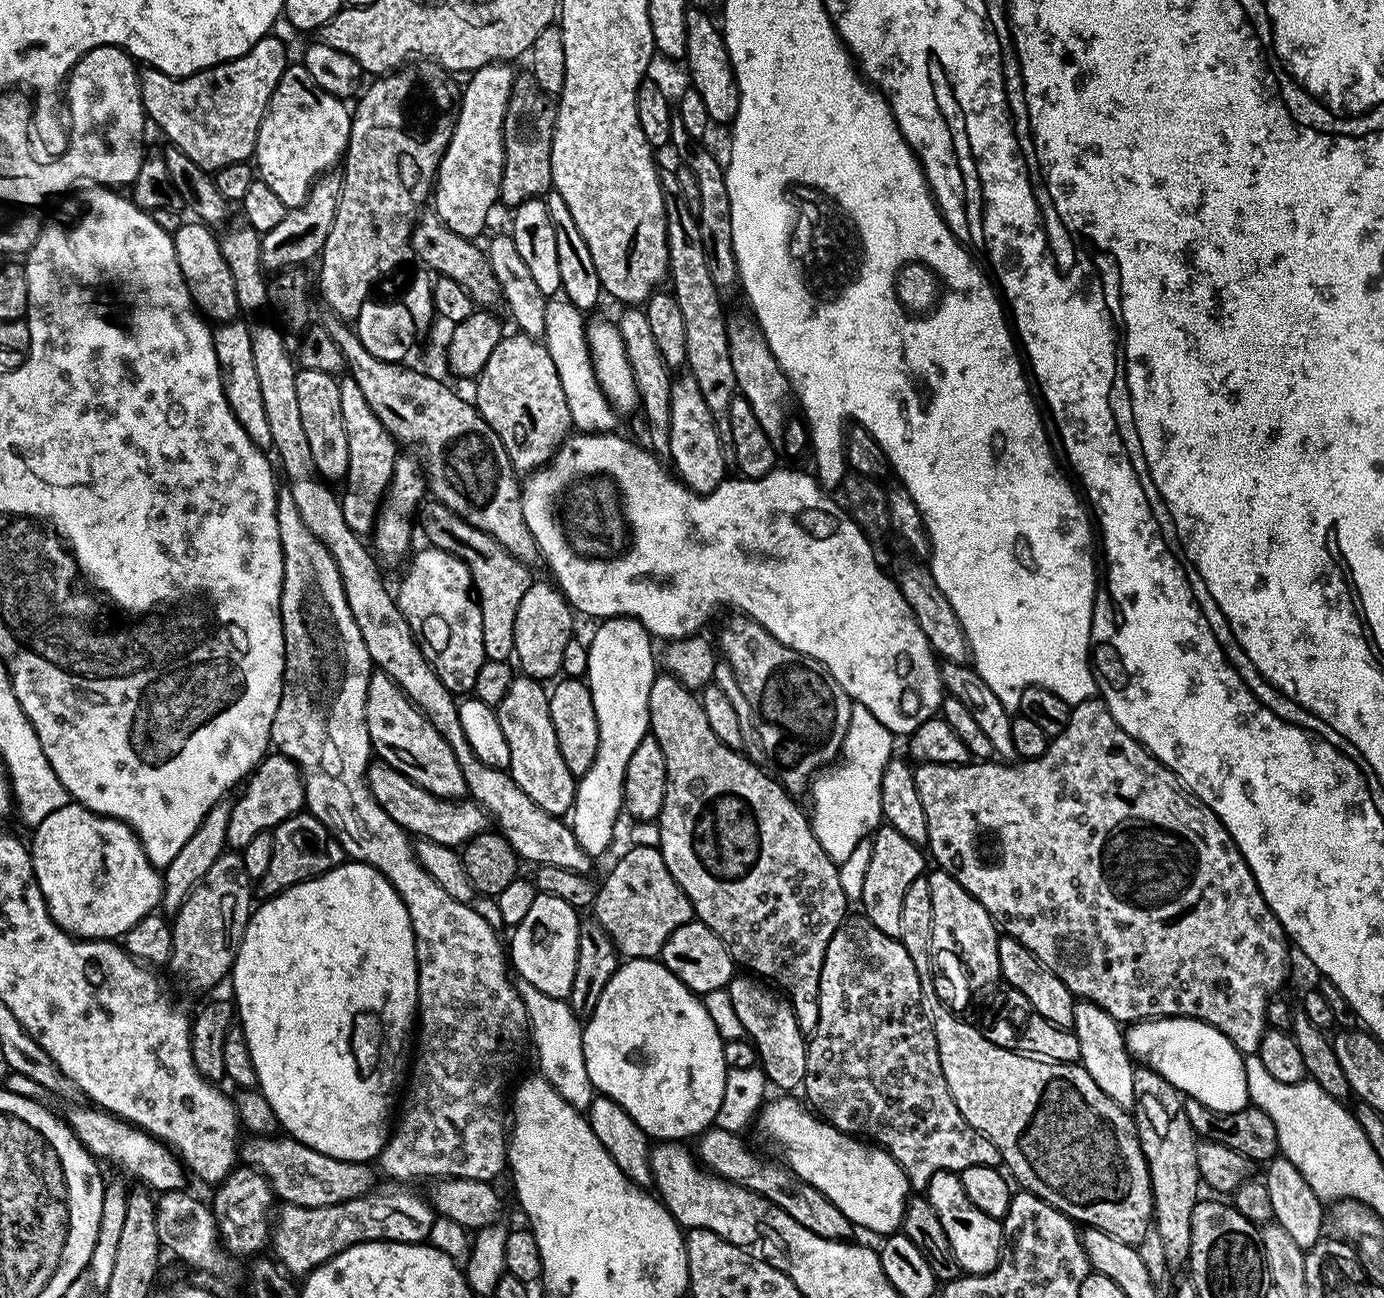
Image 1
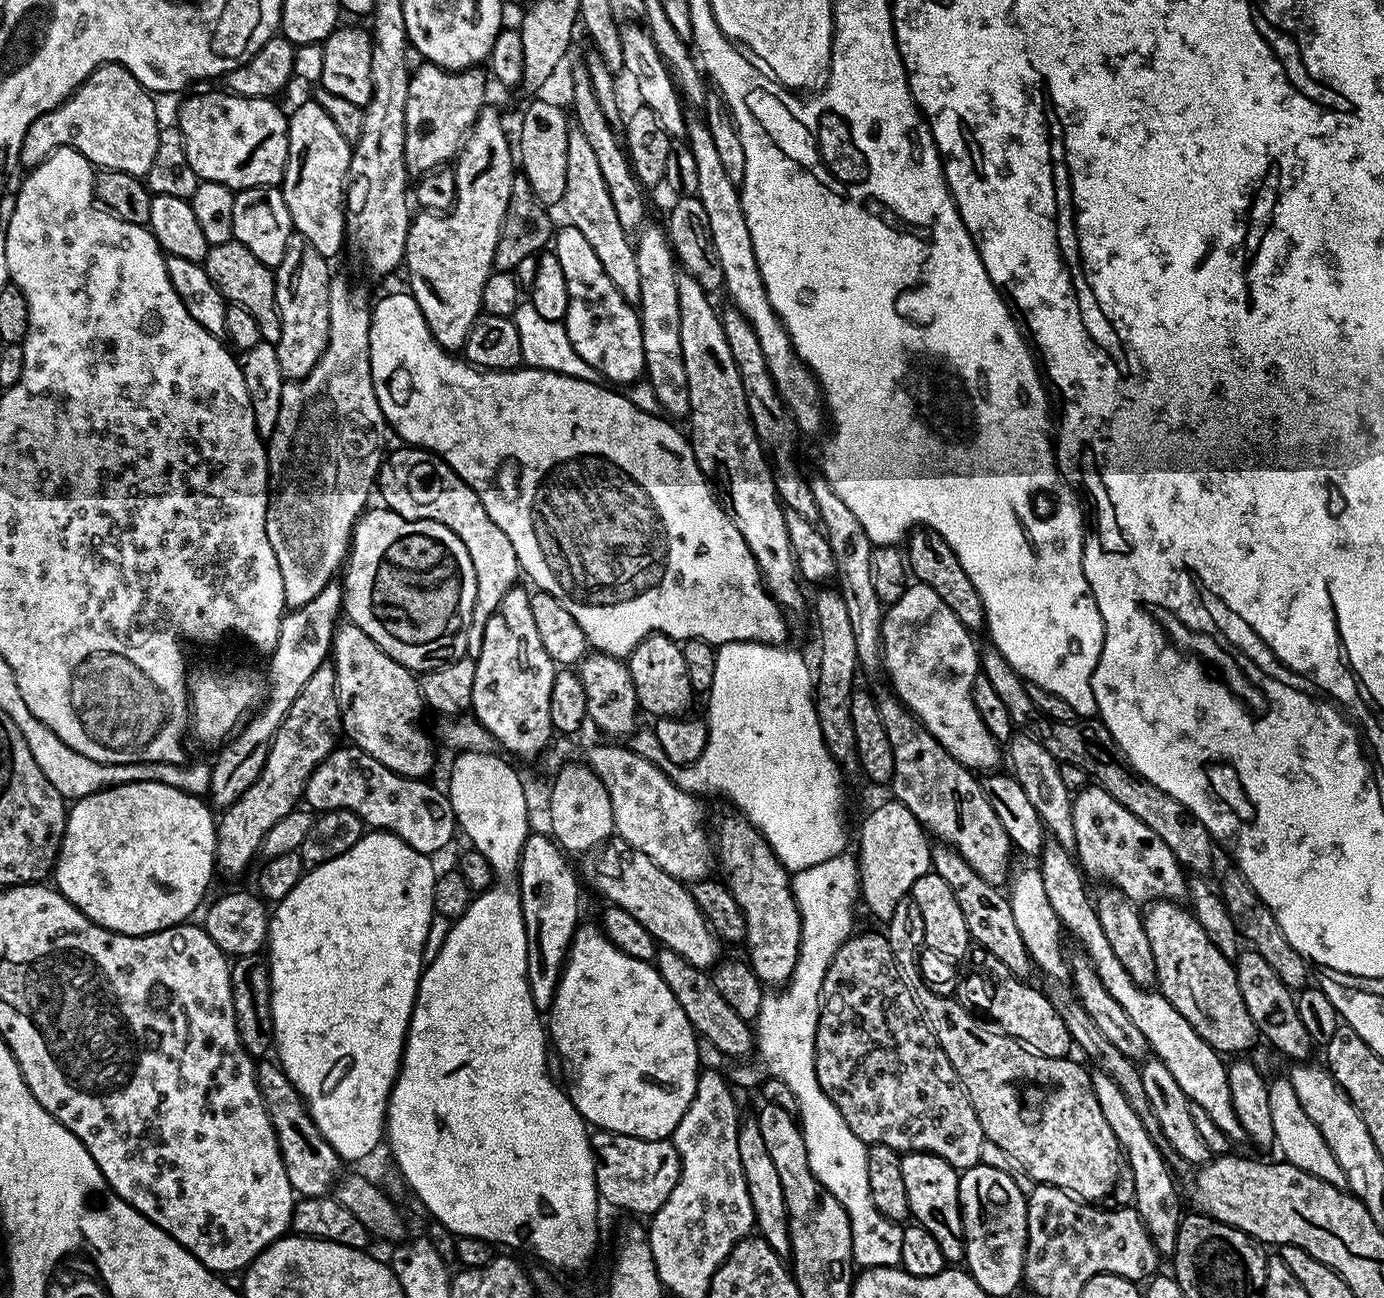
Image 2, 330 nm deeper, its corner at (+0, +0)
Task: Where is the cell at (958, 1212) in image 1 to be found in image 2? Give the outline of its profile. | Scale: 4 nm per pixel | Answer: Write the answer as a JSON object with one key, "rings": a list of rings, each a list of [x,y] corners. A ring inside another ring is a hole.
{"rings":[[[909,1152],[901,1155],[900,1161],[902,1179],[906,1181],[906,1198],[910,1198],[911,1219],[930,1230],[930,1234],[934,1234],[934,1239],[938,1241],[938,1246],[949,1265],[959,1265],[964,1260],[964,1223],[960,1213],[960,1178],[957,1169],[929,1152]]]}

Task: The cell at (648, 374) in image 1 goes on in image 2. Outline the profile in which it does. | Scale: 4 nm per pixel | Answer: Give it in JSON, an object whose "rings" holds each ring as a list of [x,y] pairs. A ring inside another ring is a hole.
{"rings":[[[572,126],[566,138],[566,194],[562,201],[564,220],[582,230],[594,254],[598,254],[598,262],[602,262],[602,270],[614,286],[618,286],[618,294],[626,298],[626,302],[636,306],[640,303],[642,289],[638,279],[638,258],[630,233],[618,222],[618,214],[614,211],[614,202],[610,202],[610,190],[606,190],[606,182],[602,179],[602,169],[598,167],[598,158],[592,147],[582,134],[582,130]]]}

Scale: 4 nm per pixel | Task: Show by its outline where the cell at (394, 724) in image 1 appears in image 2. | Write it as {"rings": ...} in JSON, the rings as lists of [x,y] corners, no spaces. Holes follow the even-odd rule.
{"rings":[[[344,622],[332,636],[331,663],[336,670],[336,697],[340,707],[340,722],[345,737],[349,736],[355,747],[378,758],[382,766],[403,776],[427,777],[428,771],[436,764],[436,752],[432,740],[420,719],[426,713],[424,699],[420,696],[420,681],[406,666],[394,662],[371,640],[358,625]]]}

